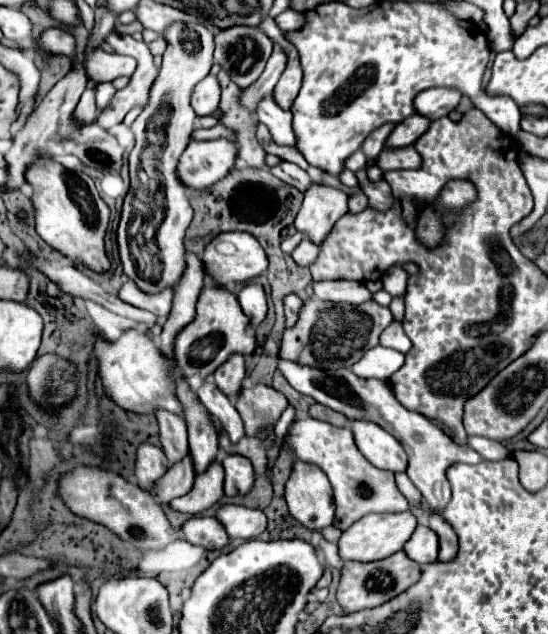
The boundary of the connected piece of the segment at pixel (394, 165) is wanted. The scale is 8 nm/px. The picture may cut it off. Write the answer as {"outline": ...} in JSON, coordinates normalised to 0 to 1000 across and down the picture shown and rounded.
{"outline":[[[755,230],[737,233],[701,233],[690,246],[690,262],[697,268],[697,278],[712,268],[748,268],[766,265],[766,243],[755,237]]]}

